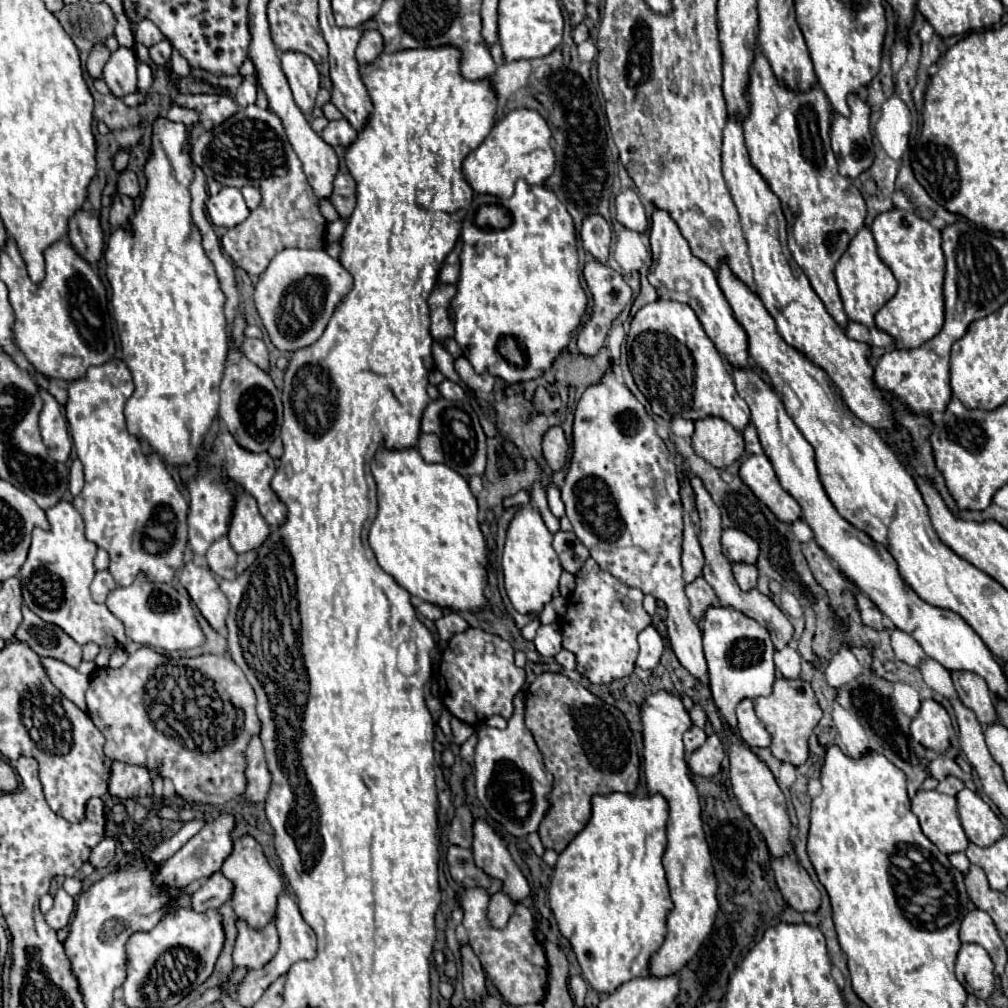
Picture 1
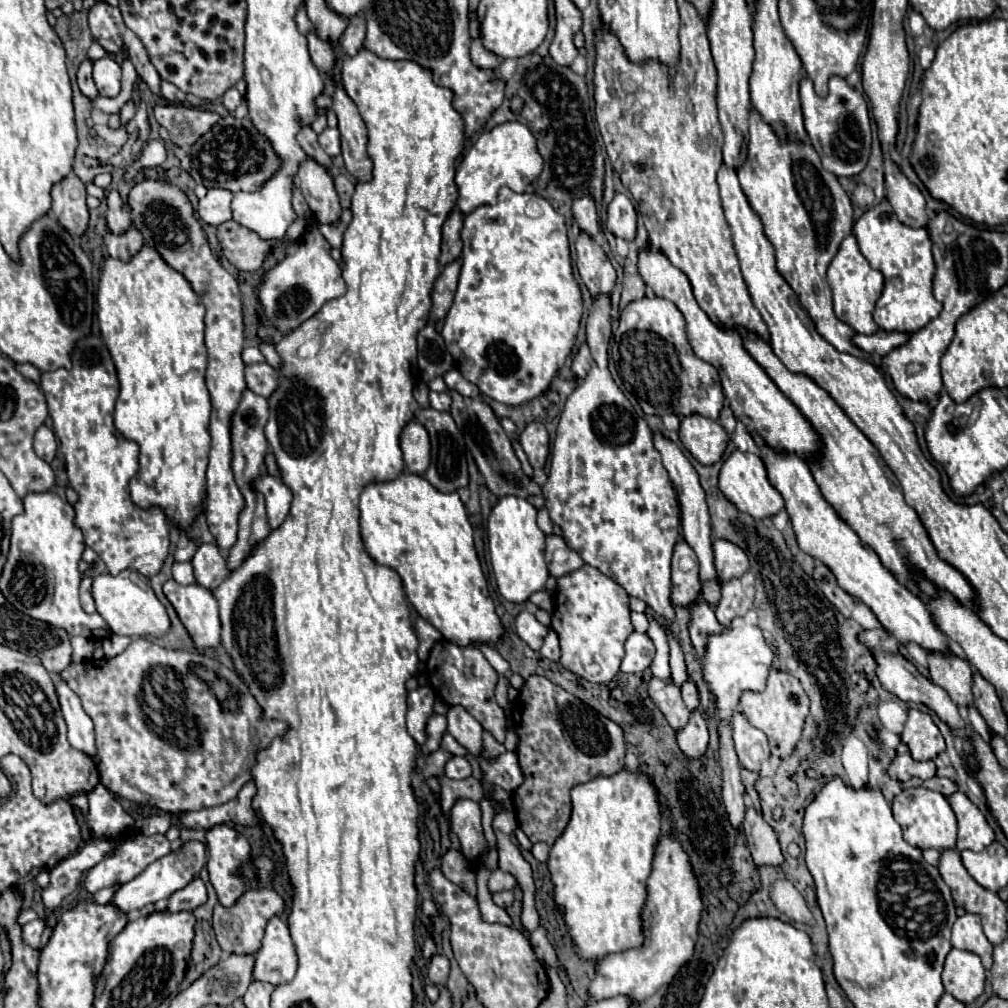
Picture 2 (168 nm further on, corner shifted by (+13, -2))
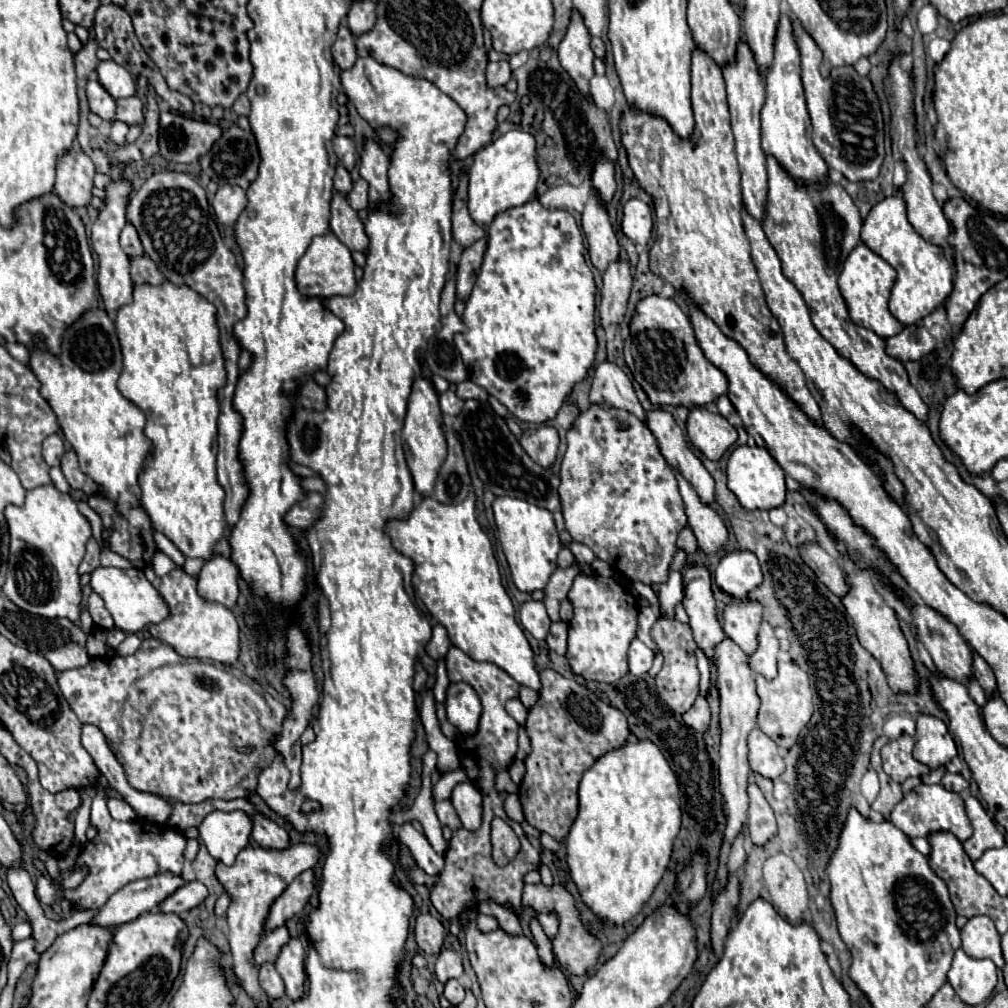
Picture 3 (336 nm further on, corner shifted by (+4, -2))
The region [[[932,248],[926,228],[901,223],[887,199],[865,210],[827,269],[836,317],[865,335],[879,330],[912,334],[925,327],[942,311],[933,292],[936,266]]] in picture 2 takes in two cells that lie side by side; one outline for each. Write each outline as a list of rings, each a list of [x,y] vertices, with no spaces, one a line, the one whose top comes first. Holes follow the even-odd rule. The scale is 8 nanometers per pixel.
[[[887,199],[865,210],[853,224],[853,235],[860,252],[884,276],[884,288],[873,312],[879,330],[915,333],[935,319],[942,311],[942,303],[933,292],[936,271],[932,254],[933,244],[926,228],[913,228],[899,221]]]
[[[853,234],[840,244],[838,254],[828,266],[827,281],[832,292],[834,314],[840,321],[852,327],[857,334],[870,335],[879,331],[873,312],[884,288],[884,276],[864,258]]]

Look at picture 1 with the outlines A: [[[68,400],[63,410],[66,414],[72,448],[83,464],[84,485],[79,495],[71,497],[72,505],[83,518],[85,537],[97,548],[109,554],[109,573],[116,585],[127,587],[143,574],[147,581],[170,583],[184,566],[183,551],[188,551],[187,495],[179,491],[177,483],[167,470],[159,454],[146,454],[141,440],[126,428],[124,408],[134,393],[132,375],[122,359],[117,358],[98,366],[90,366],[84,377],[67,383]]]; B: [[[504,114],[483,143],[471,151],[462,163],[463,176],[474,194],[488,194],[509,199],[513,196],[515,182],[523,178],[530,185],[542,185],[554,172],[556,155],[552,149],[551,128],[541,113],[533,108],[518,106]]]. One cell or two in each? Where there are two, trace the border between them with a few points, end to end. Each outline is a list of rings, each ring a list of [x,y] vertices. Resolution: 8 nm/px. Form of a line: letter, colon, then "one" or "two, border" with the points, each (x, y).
A: one
B: one

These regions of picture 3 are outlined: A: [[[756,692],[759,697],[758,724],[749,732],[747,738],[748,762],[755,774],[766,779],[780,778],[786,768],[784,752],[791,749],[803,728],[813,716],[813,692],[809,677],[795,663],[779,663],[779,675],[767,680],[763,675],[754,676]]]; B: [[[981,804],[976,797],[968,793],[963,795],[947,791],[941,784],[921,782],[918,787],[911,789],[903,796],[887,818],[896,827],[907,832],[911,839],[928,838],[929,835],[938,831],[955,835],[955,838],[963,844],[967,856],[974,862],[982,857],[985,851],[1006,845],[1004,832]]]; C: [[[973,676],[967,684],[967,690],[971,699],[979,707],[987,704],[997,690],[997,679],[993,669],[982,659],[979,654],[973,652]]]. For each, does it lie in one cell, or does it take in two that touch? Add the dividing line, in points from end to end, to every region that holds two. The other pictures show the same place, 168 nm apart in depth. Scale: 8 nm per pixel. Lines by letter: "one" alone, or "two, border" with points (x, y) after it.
A: two, border (757, 724), (770, 738), (783, 752)
B: two, border (963, 795), (964, 809), (972, 826), (972, 833), (963, 843)
C: two, border (972, 678), (978, 683), (988, 698)

